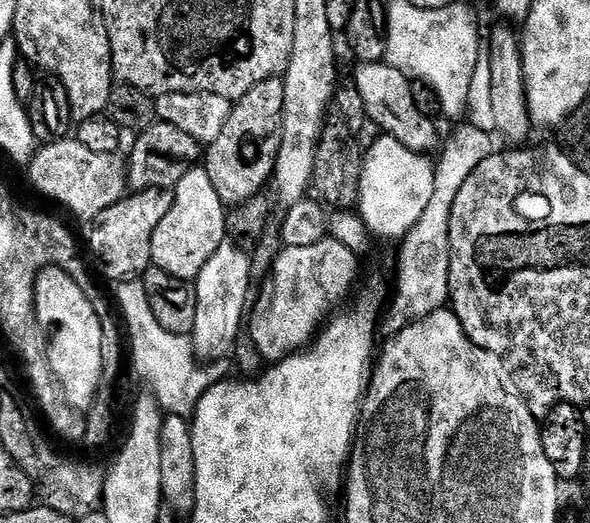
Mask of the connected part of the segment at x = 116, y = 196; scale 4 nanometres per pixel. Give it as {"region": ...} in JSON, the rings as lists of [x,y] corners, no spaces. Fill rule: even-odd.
{"region":[[[75,137],[47,142],[30,166],[32,179],[41,193],[68,207],[84,225],[91,224],[97,214],[116,205],[128,195],[128,170],[121,154],[90,151]]]}

